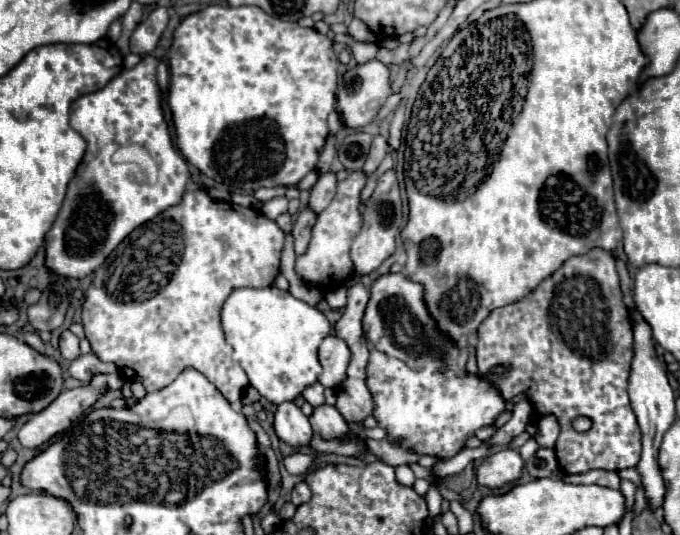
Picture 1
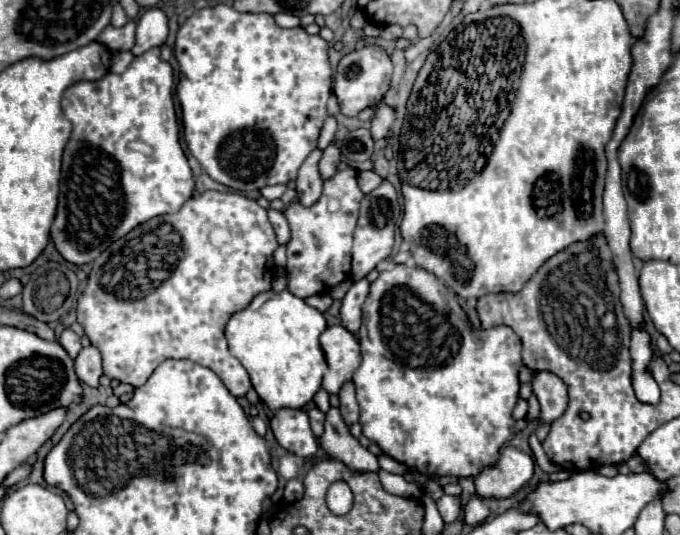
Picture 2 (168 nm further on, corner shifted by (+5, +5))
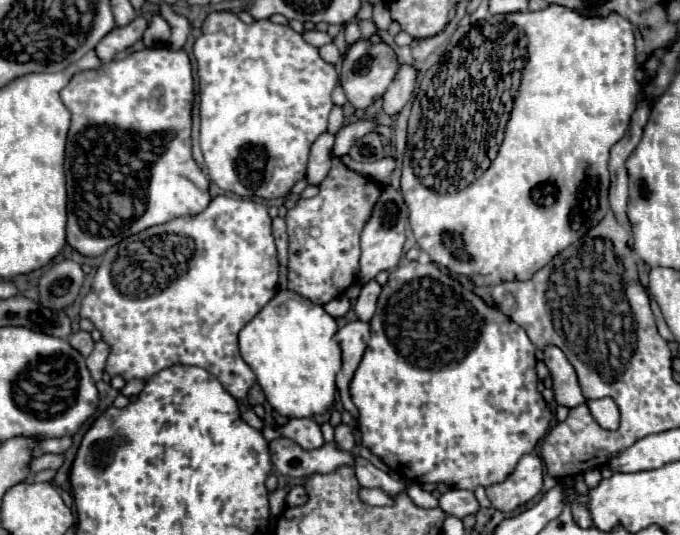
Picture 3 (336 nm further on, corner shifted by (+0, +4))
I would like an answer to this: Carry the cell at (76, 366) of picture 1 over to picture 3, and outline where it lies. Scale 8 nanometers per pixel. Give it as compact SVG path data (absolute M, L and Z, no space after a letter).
M96 342L92 354L86 358L86 366L88 366L88 370L90 370L90 376L92 376L96 382L102 378L106 358L108 358L108 346L106 346L104 342Z

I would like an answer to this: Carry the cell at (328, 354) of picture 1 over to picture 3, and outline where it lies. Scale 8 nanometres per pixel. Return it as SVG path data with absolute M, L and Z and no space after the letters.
M356 320L356 322L342 326L336 332L334 338L336 338L336 342L340 344L340 350L342 350L342 376L340 376L340 380L336 380L338 394L340 394L344 408L356 418L358 410L352 404L352 398L348 394L348 386L352 382L352 376L354 376L364 352L366 352L366 342L370 338L370 326L366 322Z

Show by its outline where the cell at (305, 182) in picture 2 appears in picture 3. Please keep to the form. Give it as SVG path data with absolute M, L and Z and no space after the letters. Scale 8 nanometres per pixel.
M328 132L320 134L318 140L312 144L308 158L308 172L306 172L306 180L310 186L318 186L328 176L332 164L332 144L334 136Z

